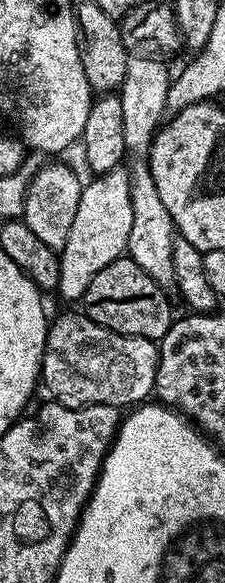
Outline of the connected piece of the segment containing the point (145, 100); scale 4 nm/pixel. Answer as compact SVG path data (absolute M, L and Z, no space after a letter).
M132 55L127 61L127 73L123 79L123 87L118 93L121 98L121 130L127 147L126 155L131 156L129 175L131 177L131 201L133 202L133 230L129 230L127 252L149 278L153 278L165 290L175 283L173 274L173 246L177 239L174 225L171 223L169 210L165 210L165 202L161 202L161 194L157 194L157 186L153 182L149 151L151 141L159 130L167 112L167 85L169 75L167 68L159 60L151 56Z

